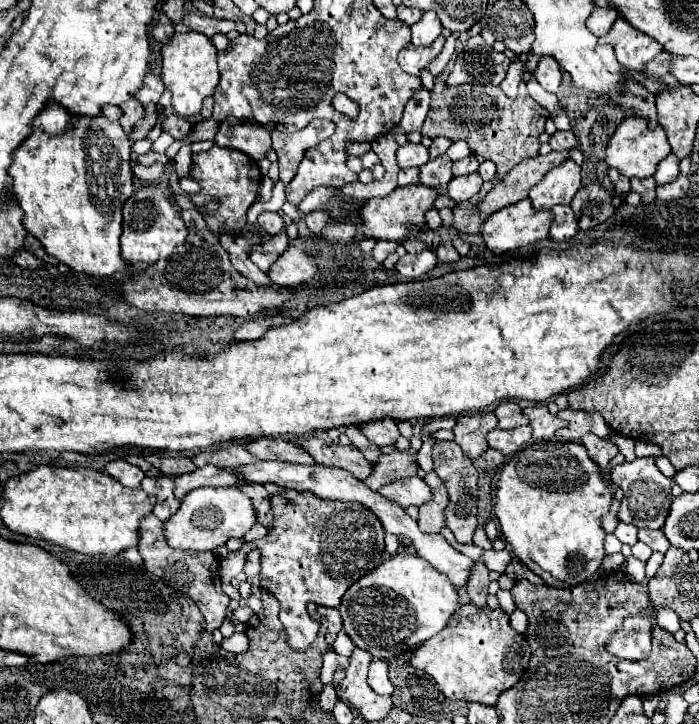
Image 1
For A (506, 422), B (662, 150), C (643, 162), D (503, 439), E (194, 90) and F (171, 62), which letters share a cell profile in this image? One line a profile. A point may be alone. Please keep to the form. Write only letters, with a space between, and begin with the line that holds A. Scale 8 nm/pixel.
A
B C
D
E F

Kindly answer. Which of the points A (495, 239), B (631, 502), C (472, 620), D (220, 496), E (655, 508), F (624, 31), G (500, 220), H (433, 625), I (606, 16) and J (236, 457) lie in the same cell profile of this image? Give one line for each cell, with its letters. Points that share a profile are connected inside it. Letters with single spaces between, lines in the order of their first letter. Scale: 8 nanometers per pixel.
A G
B E
C
D
F
H
I
J

